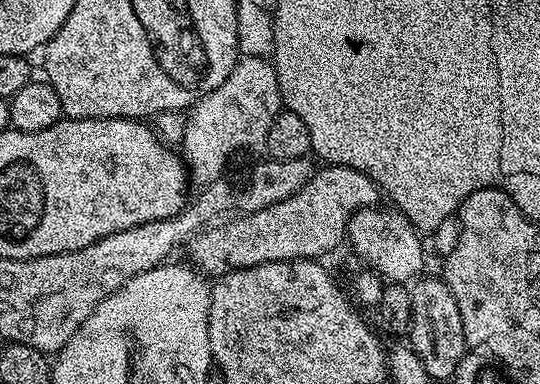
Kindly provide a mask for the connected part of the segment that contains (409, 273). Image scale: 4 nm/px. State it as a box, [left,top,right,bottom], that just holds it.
[346,206,424,283]

